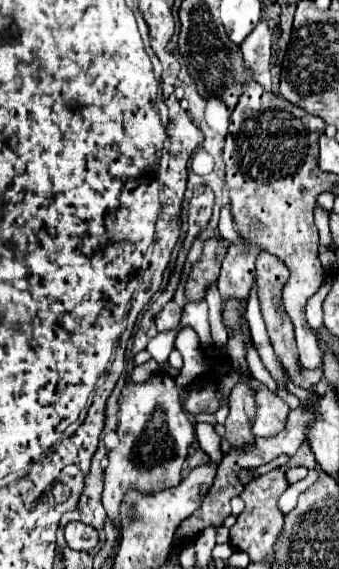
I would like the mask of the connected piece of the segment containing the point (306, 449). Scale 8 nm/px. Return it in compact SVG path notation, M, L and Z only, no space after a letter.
M301 443L297 453L287 461L287 467L299 467L299 465L305 465L307 469L315 469L317 467L315 455L313 455L313 451L311 451L311 447L307 443Z

